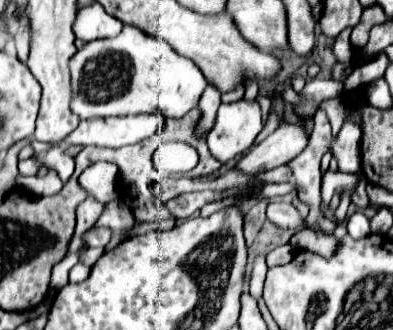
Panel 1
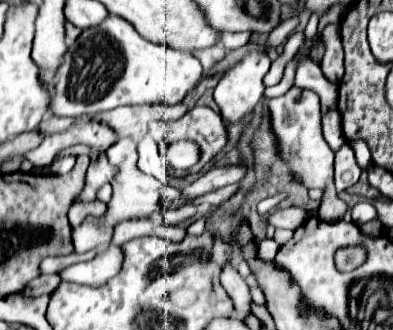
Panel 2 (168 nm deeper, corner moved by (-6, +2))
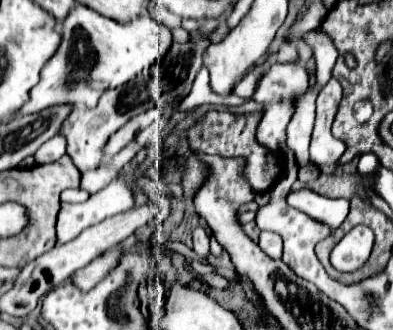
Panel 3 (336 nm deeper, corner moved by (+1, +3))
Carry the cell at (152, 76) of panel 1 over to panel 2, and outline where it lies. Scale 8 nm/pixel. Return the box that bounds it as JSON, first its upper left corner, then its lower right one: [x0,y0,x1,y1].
[51,16,201,116]

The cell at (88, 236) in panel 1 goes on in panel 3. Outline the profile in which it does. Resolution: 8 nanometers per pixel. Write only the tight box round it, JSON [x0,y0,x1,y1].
[62,189,90,203]

